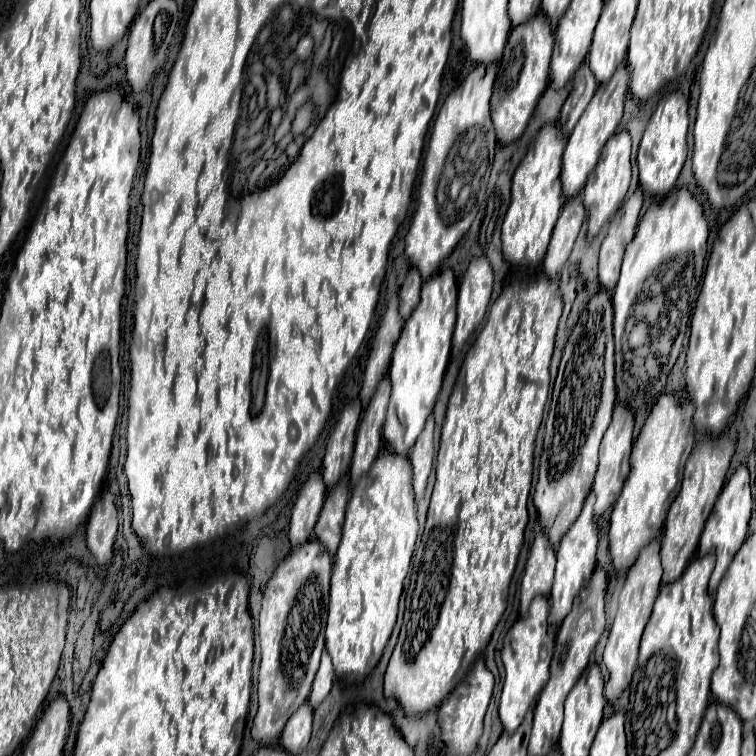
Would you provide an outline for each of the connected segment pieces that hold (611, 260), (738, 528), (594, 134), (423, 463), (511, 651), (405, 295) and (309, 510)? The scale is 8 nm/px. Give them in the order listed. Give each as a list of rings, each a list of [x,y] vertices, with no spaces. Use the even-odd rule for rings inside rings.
[[[636,189],[634,195],[622,205],[620,213],[612,219],[612,223],[608,227],[608,235],[602,241],[598,271],[600,271],[600,285],[606,291],[614,291],[614,287],[618,283],[622,257],[624,257],[626,245],[634,239],[642,203],[644,203],[642,191]]]
[[[740,465],[734,475],[728,479],[728,483],[722,488],[716,505],[708,517],[702,535],[700,537],[698,546],[698,555],[700,557],[705,556],[711,550],[714,549],[716,553],[716,567],[712,571],[712,577],[710,577],[710,585],[708,585],[708,591],[714,595],[716,589],[718,589],[718,583],[720,579],[724,577],[724,573],[728,571],[728,565],[732,563],[734,555],[738,553],[740,545],[744,543],[746,539],[746,533],[748,533],[748,521],[750,521],[750,511],[752,511],[752,491],[750,491],[750,473],[748,473],[748,467],[746,465]]]
[[[620,65],[620,69],[616,69],[614,77],[608,83],[598,87],[590,105],[586,107],[580,121],[576,123],[576,127],[574,127],[570,139],[568,139],[568,145],[564,149],[564,157],[562,157],[560,179],[562,179],[562,195],[566,199],[570,199],[570,197],[574,197],[582,191],[590,171],[596,167],[596,163],[600,159],[604,143],[616,133],[616,127],[618,127],[618,123],[622,119],[622,111],[624,111],[626,89],[628,89],[628,69],[626,69],[626,65]]]
[[[430,417],[426,421],[424,431],[418,437],[418,441],[410,453],[410,463],[414,469],[414,483],[412,485],[414,485],[416,501],[420,501],[424,497],[426,483],[428,483],[430,471],[432,471],[432,461],[434,461],[434,417]]]
[[[538,595],[532,605],[530,605],[530,615],[516,621],[508,635],[504,637],[504,647],[502,647],[502,661],[506,667],[506,681],[499,704],[499,718],[506,733],[514,733],[526,711],[536,703],[542,687],[546,685],[550,677],[550,659],[554,653],[554,635],[548,625],[548,599]]]
[[[410,269],[406,275],[406,281],[400,289],[400,317],[406,321],[412,311],[416,309],[418,301],[420,301],[420,287],[422,287],[422,277],[418,273],[418,269]]]
[[[312,473],[292,507],[290,533],[288,533],[292,547],[300,547],[312,539],[314,525],[324,505],[324,497],[326,497],[326,485],[322,481],[322,475]]]

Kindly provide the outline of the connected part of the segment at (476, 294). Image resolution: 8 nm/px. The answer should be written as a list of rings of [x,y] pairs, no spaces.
[[[486,257],[472,259],[458,289],[458,321],[452,337],[454,355],[460,353],[464,343],[482,323],[492,297],[492,283],[494,277],[488,259]]]

